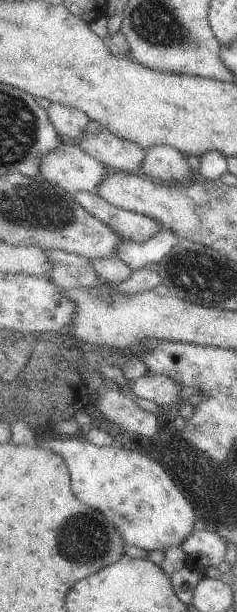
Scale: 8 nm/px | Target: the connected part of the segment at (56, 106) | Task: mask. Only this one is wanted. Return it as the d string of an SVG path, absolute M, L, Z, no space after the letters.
M53 102L48 108L54 125L64 137L80 141L93 119L83 109Z

